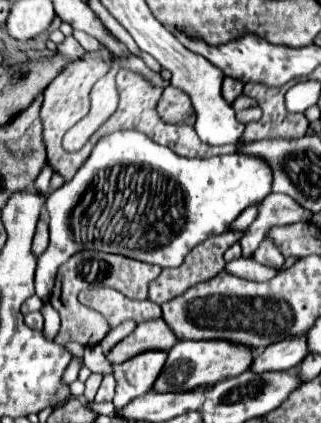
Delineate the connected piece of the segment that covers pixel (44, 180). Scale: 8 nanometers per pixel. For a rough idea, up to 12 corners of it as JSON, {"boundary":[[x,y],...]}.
{"boundary":[[50,162],[42,168],[34,184],[38,192],[44,196],[50,192],[50,176],[52,170]]}

